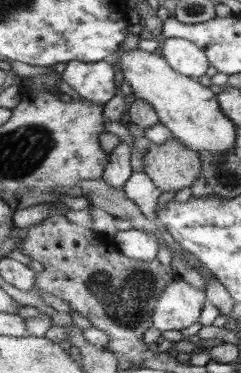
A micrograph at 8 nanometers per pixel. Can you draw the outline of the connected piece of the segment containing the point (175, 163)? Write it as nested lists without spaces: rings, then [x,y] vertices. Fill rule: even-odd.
[[[171,138],[163,144],[150,143],[143,157],[143,170],[162,191],[180,191],[192,187],[200,177],[202,160],[199,153]]]

